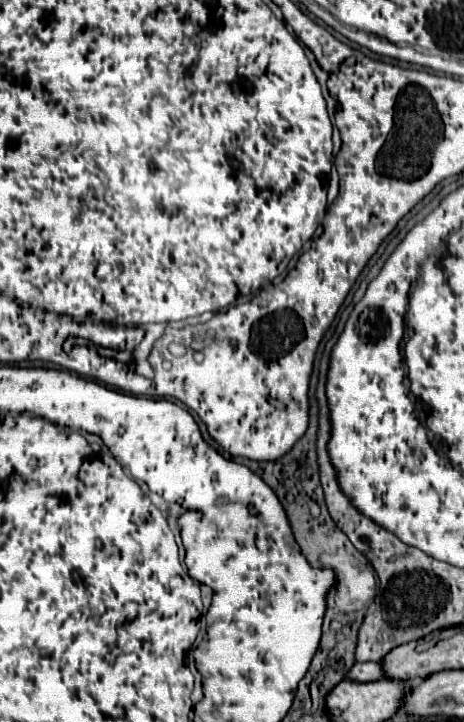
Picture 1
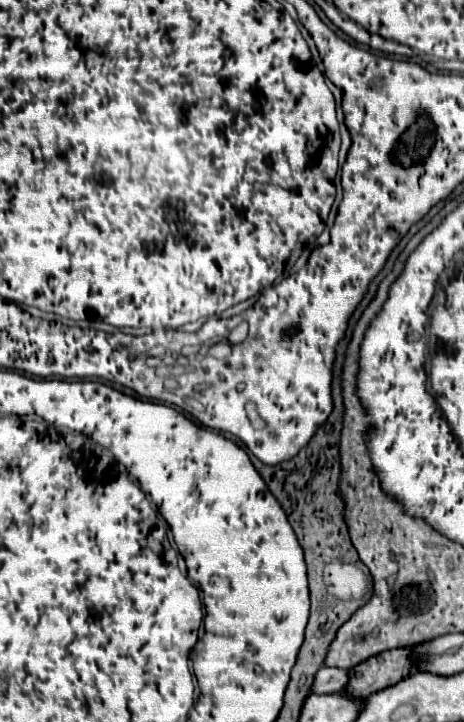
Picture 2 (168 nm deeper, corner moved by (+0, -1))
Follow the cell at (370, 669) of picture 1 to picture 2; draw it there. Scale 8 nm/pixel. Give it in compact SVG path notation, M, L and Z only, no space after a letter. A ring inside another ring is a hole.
M320 668L314 676L314 684L310 688L310 694L336 694L344 690L348 682L348 672L338 668Z

